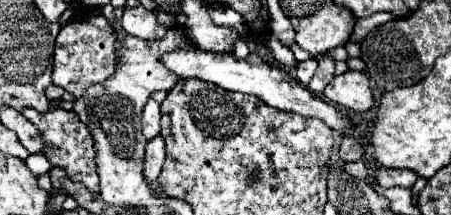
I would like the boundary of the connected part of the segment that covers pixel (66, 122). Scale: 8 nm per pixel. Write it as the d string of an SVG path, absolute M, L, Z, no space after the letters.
M24 109L22 115L32 121L40 133L44 135L46 141L46 159L54 165L60 167L68 173L68 177L72 181L82 181L86 187L90 187L92 191L100 191L98 187L98 173L96 173L96 165L94 165L94 139L90 135L90 129L74 115L74 111L64 111L64 109L48 109L46 113L38 113L34 109Z

